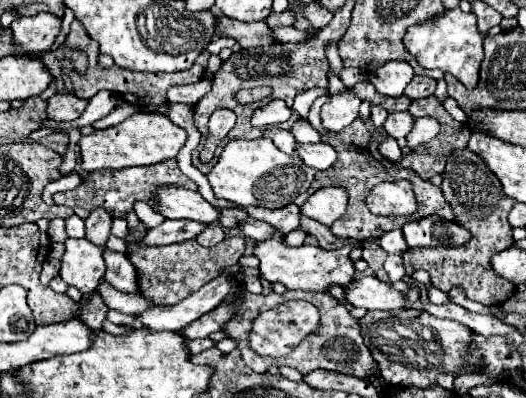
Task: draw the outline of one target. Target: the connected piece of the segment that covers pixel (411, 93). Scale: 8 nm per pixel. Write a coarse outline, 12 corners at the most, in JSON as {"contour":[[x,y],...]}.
{"contour":[[415,76],[405,96],[411,100],[427,98],[437,82],[427,76]]}

